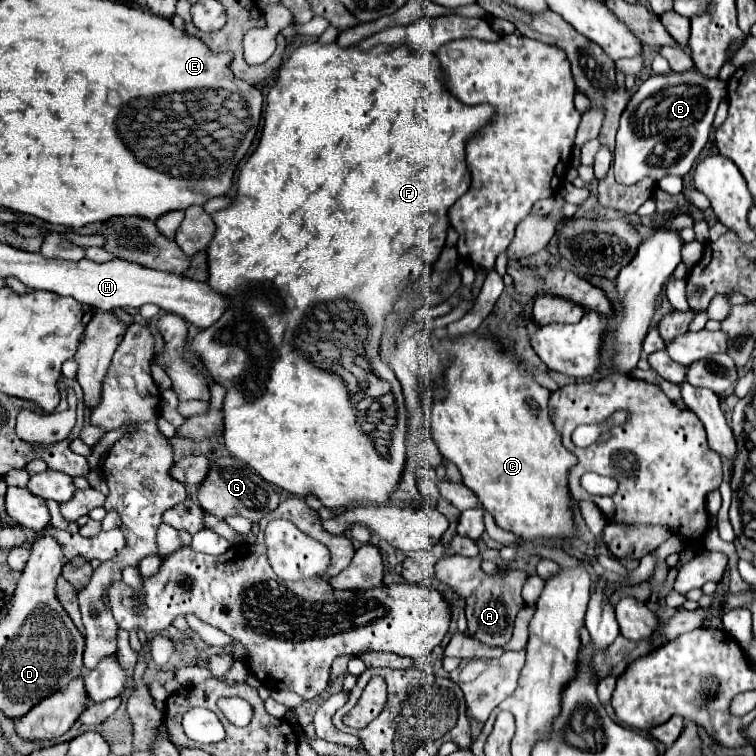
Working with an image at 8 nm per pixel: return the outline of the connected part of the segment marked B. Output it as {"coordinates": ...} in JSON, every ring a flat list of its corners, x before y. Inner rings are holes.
{"coordinates":[[696,68,650,76,642,82,620,116,612,160,616,182,632,186,644,178,658,182,664,176,686,176,708,142,712,120,722,98,726,98,726,82,704,78]]}

